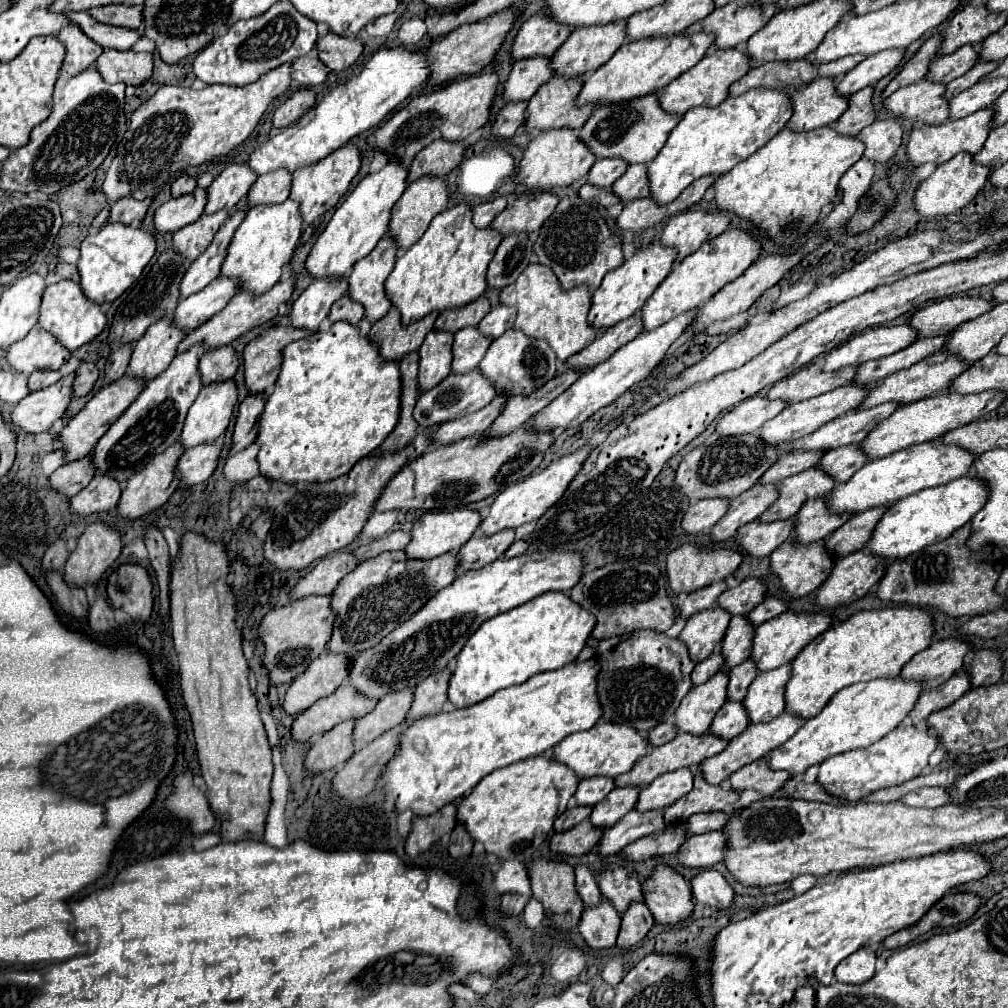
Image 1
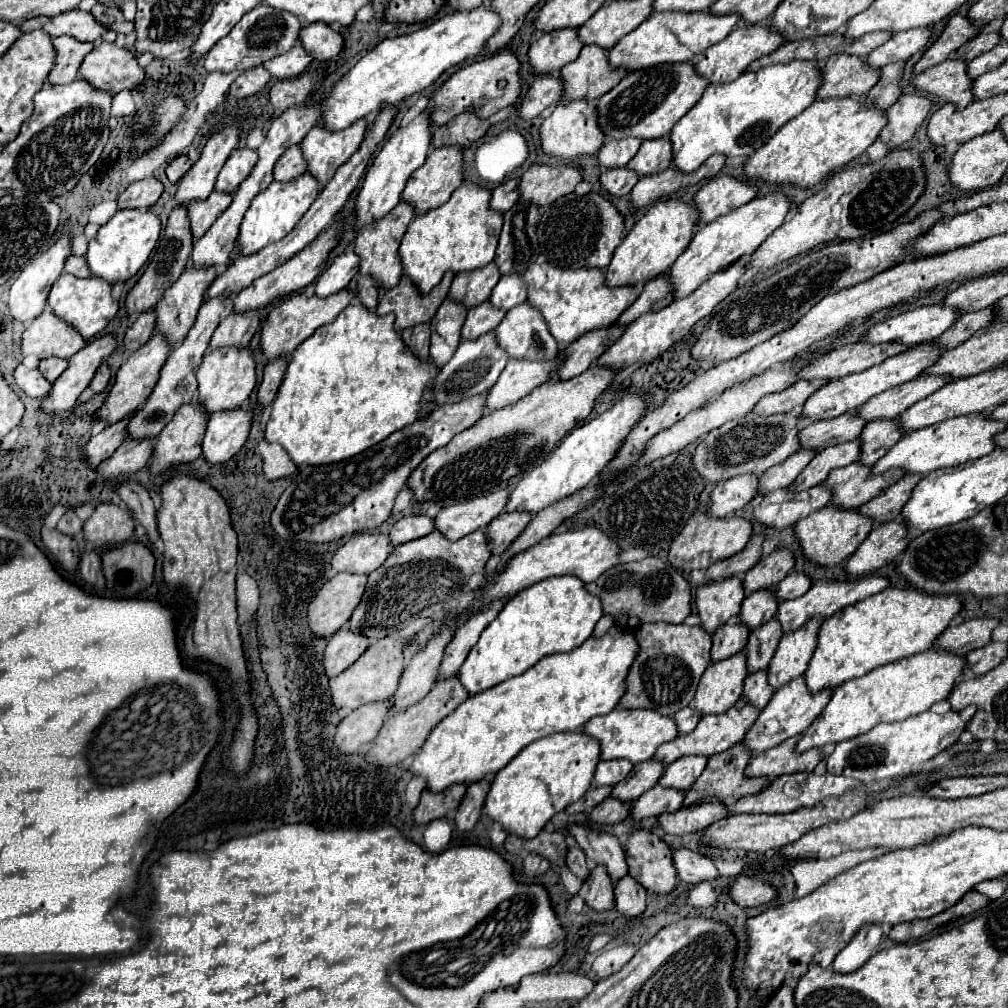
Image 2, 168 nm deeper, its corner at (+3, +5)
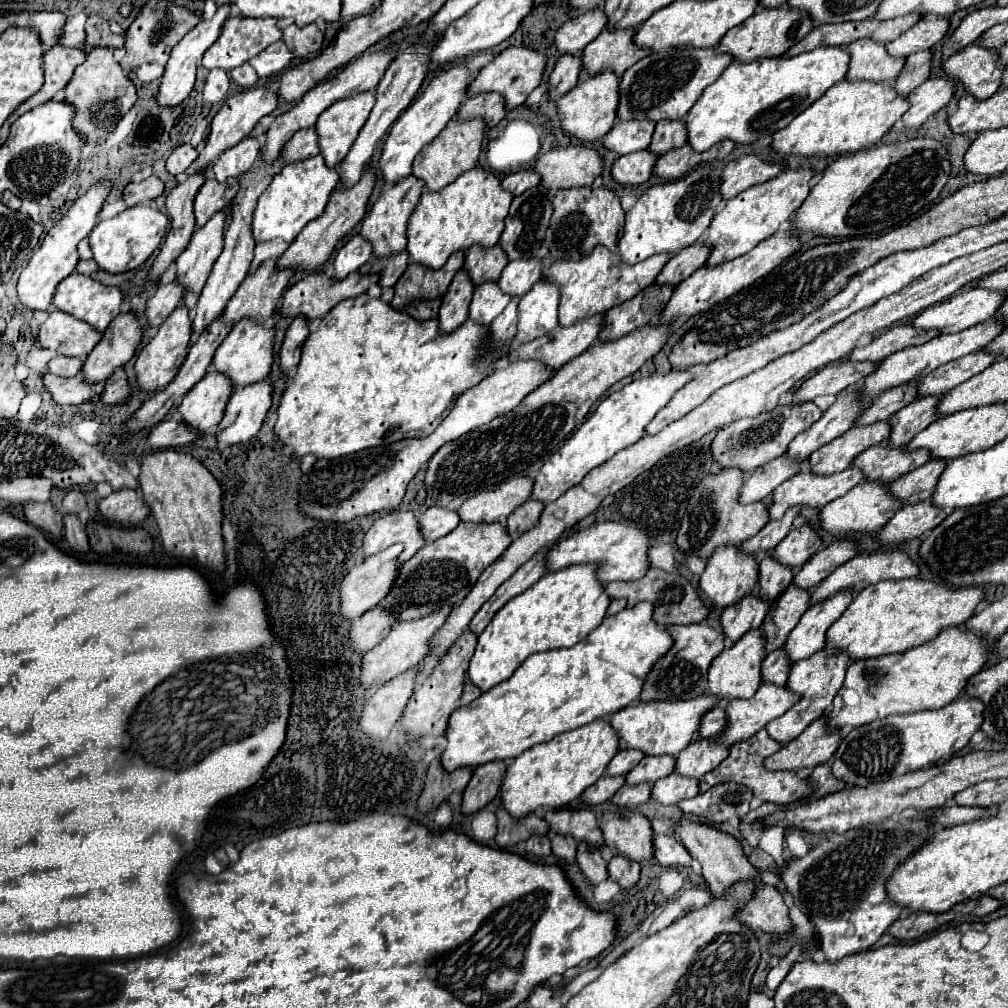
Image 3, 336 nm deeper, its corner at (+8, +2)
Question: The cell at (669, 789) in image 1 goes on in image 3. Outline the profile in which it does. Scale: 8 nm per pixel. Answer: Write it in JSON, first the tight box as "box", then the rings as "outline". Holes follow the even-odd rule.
{"box":[675,738,729,778],"outline":[[[699,738],[677,756],[675,770],[689,778],[701,778],[717,768],[727,758],[727,752],[729,746],[721,744],[717,738]]]}

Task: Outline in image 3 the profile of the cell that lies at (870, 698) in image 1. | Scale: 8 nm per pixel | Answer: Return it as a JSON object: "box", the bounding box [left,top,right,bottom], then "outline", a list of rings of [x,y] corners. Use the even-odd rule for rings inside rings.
{"box":[827,626,989,730],"outline":[[[951,626],[943,628],[943,632],[939,632],[939,636],[931,642],[915,646],[907,652],[851,662],[843,690],[835,696],[833,710],[827,714],[829,726],[849,730],[889,714],[941,708],[963,692],[969,678],[985,666],[987,658],[989,654],[985,650],[985,640],[979,634],[967,630],[965,626]],[[845,688],[851,688],[859,694],[859,704],[847,706],[843,702]]]}

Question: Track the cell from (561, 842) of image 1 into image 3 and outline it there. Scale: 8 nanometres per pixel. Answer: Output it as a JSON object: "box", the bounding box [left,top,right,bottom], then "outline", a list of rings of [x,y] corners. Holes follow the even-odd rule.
{"box":[611,784,651,808],"outline":[[[639,784],[639,786],[623,786],[619,788],[619,792],[615,792],[615,796],[611,798],[611,802],[615,806],[621,808],[637,808],[641,804],[645,804],[651,798],[651,784]]]}

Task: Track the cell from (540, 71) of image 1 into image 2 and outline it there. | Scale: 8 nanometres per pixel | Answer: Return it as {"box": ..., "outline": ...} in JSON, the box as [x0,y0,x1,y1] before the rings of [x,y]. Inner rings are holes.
{"box":[528,29,582,75],"outline":[[[562,29],[544,33],[528,49],[530,73],[548,75],[560,71],[566,63],[574,61],[582,49],[582,43],[576,37],[576,29]]]}

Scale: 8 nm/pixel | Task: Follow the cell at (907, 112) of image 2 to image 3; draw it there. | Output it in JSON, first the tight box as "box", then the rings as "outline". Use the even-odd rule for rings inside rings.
{"box":[903,78,955,128],"outline":[[[931,78],[917,86],[907,100],[911,108],[903,114],[903,122],[907,128],[921,126],[933,112],[945,108],[955,94],[955,80],[951,78]]]}

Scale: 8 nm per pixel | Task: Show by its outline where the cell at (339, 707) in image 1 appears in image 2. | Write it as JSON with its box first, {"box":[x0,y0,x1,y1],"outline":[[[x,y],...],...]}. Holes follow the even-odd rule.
{"box":[330,639,406,709],"outline":[[[382,639],[376,645],[372,645],[352,667],[342,671],[338,677],[330,679],[330,695],[332,695],[334,707],[336,709],[356,709],[364,703],[388,699],[396,691],[398,679],[402,675],[404,645],[406,645],[406,639],[398,639],[398,641]]]}

